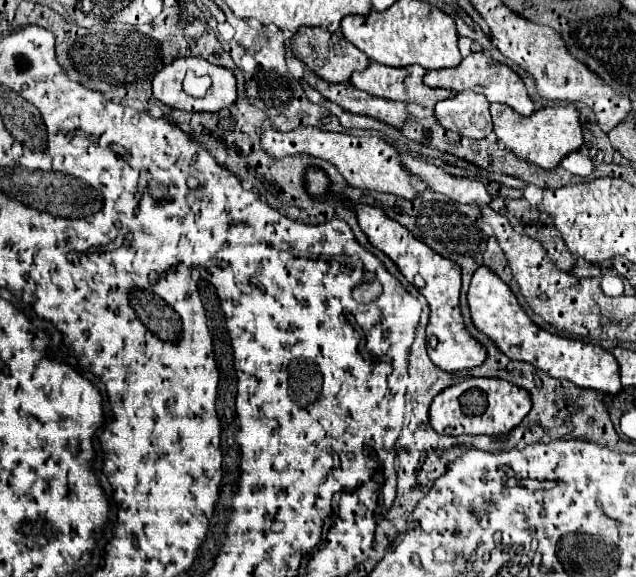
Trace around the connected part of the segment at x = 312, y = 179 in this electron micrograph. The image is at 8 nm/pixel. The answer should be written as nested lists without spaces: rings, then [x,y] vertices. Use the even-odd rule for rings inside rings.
[[[309,169],[307,171],[307,189],[309,189],[311,197],[325,197],[325,193],[329,189],[327,175],[319,169]]]

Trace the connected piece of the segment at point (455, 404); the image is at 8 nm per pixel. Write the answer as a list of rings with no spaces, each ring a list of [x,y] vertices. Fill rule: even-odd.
[[[465,379],[441,391],[431,403],[431,425],[441,435],[503,435],[515,429],[531,411],[531,397],[523,387],[503,379]]]

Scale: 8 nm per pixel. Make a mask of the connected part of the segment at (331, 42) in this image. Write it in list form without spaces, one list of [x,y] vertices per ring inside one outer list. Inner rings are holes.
[[[301,27],[291,39],[291,49],[297,59],[315,71],[315,75],[331,83],[345,83],[351,79],[353,71],[363,71],[369,65],[369,57],[351,45],[341,33],[331,33],[323,27]]]

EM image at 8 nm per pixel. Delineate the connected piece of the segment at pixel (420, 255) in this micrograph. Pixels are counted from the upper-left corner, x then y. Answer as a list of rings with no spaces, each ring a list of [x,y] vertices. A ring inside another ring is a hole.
[[[355,205],[355,213],[359,219],[361,231],[367,235],[369,243],[383,251],[405,275],[405,279],[413,279],[415,275],[423,277],[425,287],[421,289],[423,297],[427,299],[431,307],[431,317],[427,325],[427,353],[429,359],[443,371],[457,373],[463,369],[473,369],[481,365],[487,359],[487,349],[469,335],[465,321],[461,319],[461,309],[459,309],[459,289],[461,289],[461,269],[453,261],[447,261],[445,257],[439,257],[431,247],[423,245],[423,241],[415,239],[403,225],[397,221],[389,219],[381,209],[369,207],[369,205]]]

